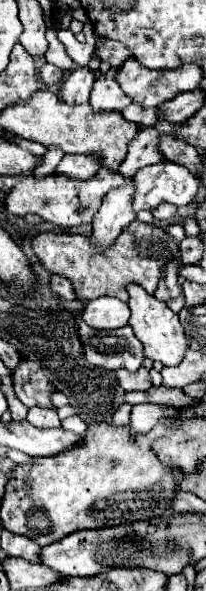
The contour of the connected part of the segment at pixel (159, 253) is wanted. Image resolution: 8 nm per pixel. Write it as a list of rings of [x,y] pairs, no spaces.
[[[134,219],[128,227],[124,227],[118,239],[106,251],[96,251],[92,247],[90,235],[66,235],[54,231],[38,233],[30,245],[38,261],[52,275],[62,275],[70,279],[76,299],[80,303],[92,301],[102,295],[116,297],[128,303],[128,291],[126,291],[128,283],[138,283],[152,295],[160,279],[160,269],[172,257],[178,257],[178,245],[170,235],[166,235],[160,227],[142,223],[138,219]]]

